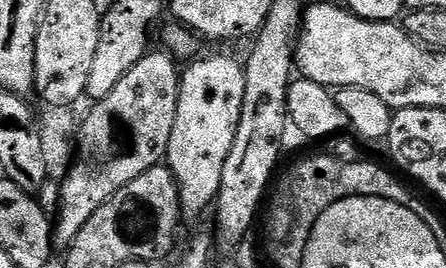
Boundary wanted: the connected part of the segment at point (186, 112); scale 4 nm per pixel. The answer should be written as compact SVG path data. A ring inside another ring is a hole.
M201 55L184 66L181 73L181 90L175 115L175 131L171 131L171 143L167 154L167 167L177 180L177 190L181 196L181 212L186 218L197 217L205 208L217 200L219 183L223 179L223 163L231 155L231 143L239 127L239 115L243 111L243 87L245 86L245 66L233 57L205 57Z

